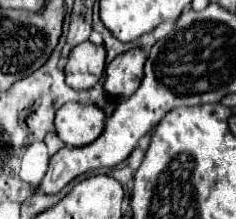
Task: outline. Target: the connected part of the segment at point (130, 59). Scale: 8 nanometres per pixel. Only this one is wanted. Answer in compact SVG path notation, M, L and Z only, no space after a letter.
M142 49L126 51L118 55L112 63L108 63L104 79L106 95L110 95L112 99L130 97L138 89L138 83L142 81L144 63L146 63L146 53Z

